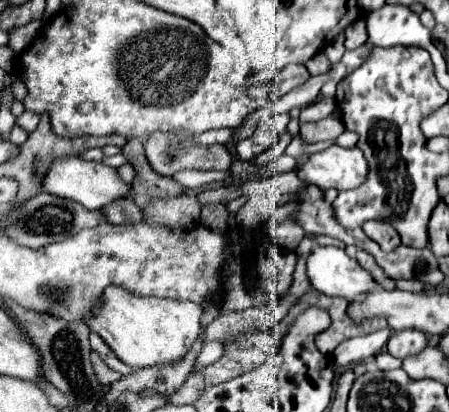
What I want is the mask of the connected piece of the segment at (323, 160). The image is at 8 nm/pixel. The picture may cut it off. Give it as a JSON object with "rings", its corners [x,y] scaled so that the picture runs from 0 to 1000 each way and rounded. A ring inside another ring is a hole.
{"rings":[[[733,357],[715,371],[693,376],[675,400],[657,410],[661,430],[688,449],[706,449],[710,459],[791,459],[813,439],[817,391],[804,362],[764,362]]]}

